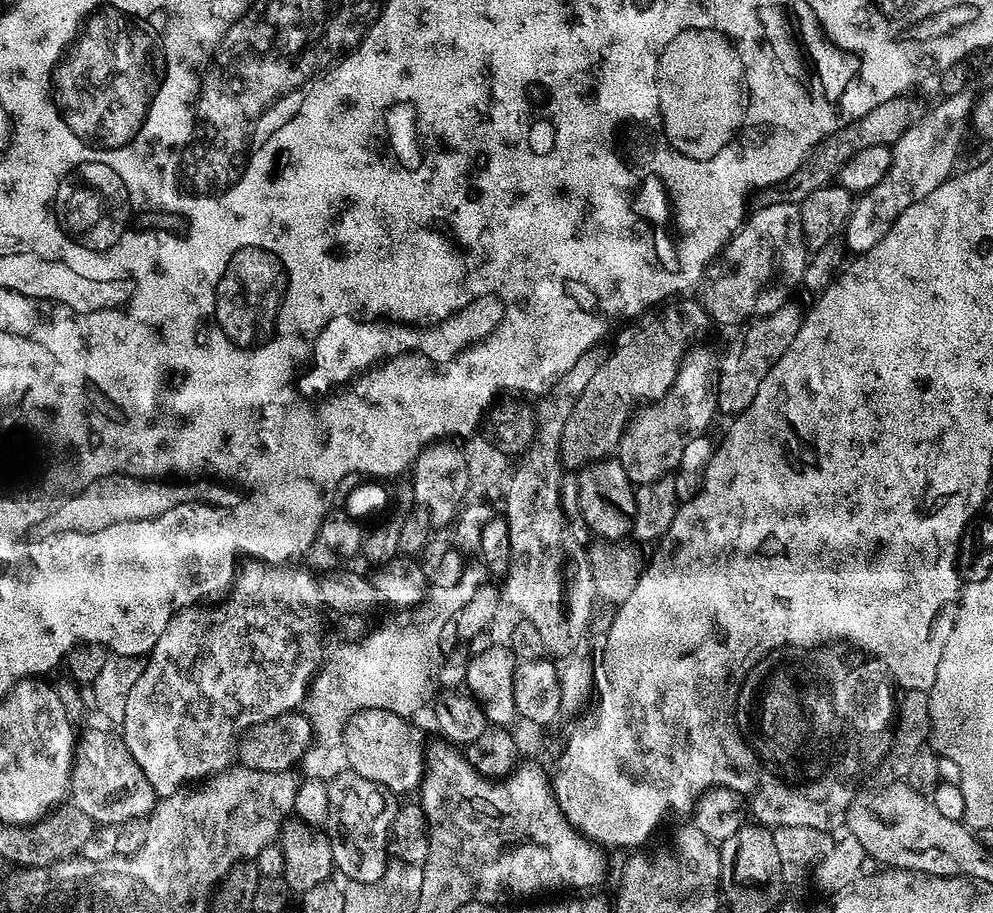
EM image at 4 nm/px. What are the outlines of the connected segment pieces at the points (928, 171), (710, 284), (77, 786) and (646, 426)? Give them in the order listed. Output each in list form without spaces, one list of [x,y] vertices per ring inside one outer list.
[[[967,87],[958,94],[940,98],[918,122],[914,122],[914,126],[910,126],[910,130],[906,130],[906,134],[902,134],[902,138],[898,138],[896,144],[891,145],[890,168],[876,186],[863,193],[852,205],[848,226],[842,233],[843,243],[846,248],[848,243],[852,254],[869,252],[890,230],[890,226],[894,226],[902,210],[914,206],[914,202],[922,202],[926,194],[938,190],[938,186],[942,186],[942,182],[953,175],[964,126],[966,128],[969,125],[974,107],[972,91],[971,87]]]
[[[765,203],[763,207],[745,219],[740,229],[732,236],[732,241],[722,249],[704,273],[698,288],[698,299],[713,317],[721,316],[724,320],[747,322],[755,317],[765,316],[789,303],[791,296],[788,295],[796,287],[801,287],[804,271],[808,268],[810,249],[802,230],[800,205]]]
[[[90,728],[79,735],[69,780],[69,799],[94,824],[112,828],[131,819],[147,817],[158,797],[130,756],[123,737],[105,729]]]
[[[693,347],[684,357],[680,372],[670,390],[661,400],[653,400],[641,407],[629,419],[624,429],[618,449],[618,459],[622,470],[639,486],[654,482],[658,478],[675,473],[684,451],[707,430],[712,419],[718,416],[716,407],[716,378],[718,360],[704,348]]]

